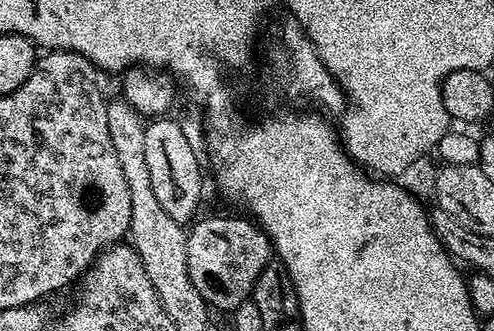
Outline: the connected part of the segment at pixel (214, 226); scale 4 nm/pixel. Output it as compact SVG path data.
M210 216L207 220L199 219L188 232L188 277L206 305L226 314L253 297L260 274L272 263L272 245L266 232L253 219L245 219Z

